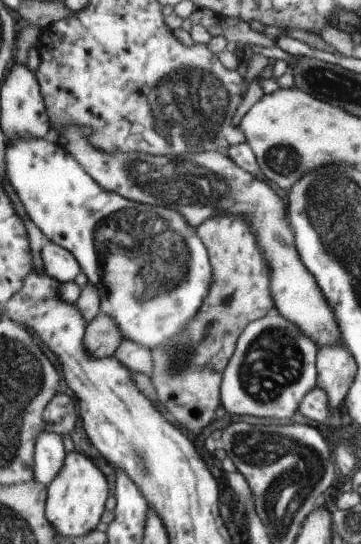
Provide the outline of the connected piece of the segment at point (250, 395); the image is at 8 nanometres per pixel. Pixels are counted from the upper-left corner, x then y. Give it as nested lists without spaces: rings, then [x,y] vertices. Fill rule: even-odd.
[[[272,308],[263,318],[251,322],[241,331],[237,339],[235,351],[223,369],[219,401],[225,412],[231,415],[250,415],[264,420],[277,421],[289,419],[295,411],[303,395],[317,387],[318,347],[310,337],[299,331],[298,325],[284,318],[275,308]]]

